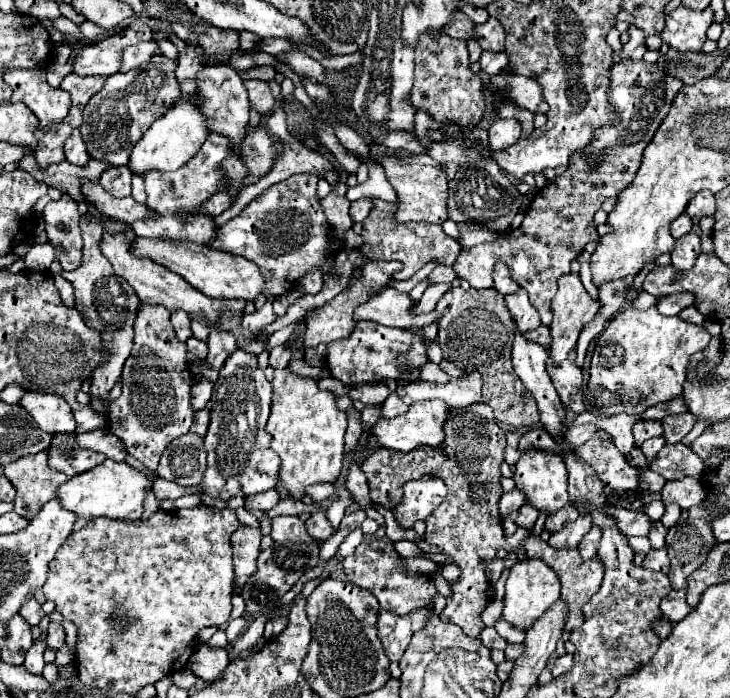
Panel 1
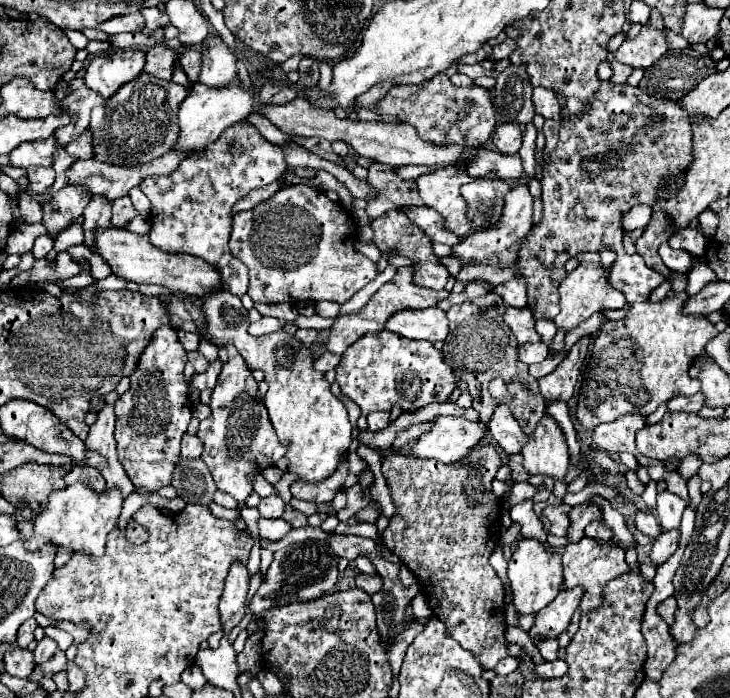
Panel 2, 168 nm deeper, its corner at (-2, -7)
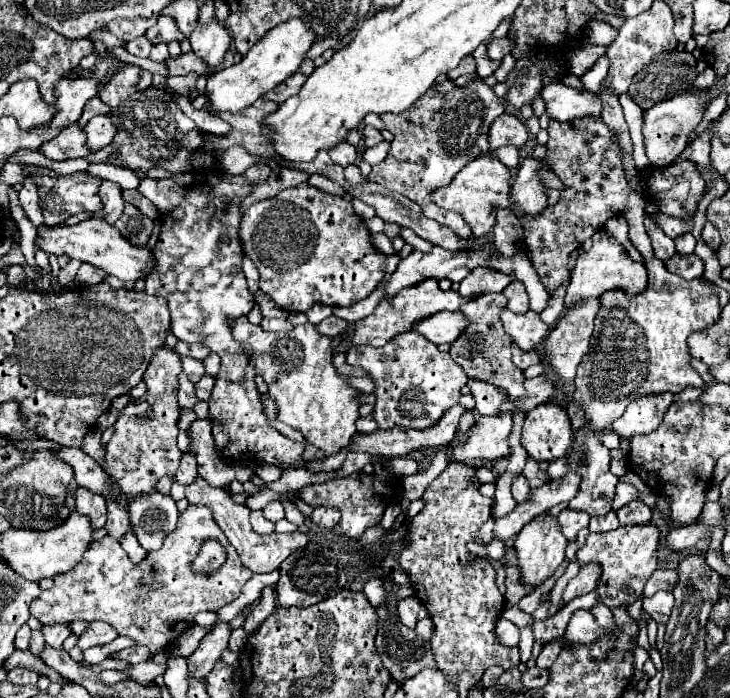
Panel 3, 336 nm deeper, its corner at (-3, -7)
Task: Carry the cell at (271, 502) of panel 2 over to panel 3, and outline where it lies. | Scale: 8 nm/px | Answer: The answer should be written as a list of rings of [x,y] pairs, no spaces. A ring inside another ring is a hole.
[[[272,501],[272,503],[268,503],[264,509],[262,509],[262,513],[264,513],[264,517],[268,519],[268,521],[280,521],[282,517],[284,517],[284,507],[282,507],[282,503],[278,503],[278,501]]]

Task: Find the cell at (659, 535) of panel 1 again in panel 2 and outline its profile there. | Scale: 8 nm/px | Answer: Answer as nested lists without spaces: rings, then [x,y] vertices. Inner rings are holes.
[[[637,511],[635,513],[635,527],[651,539],[659,537],[659,523],[657,523],[657,517],[651,511]]]

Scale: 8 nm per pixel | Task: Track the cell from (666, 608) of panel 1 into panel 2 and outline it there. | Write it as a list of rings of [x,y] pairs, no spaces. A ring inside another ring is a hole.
[[[667,597],[665,601],[661,601],[661,603],[657,605],[657,613],[659,613],[659,617],[661,617],[665,623],[671,623],[671,621],[673,621],[675,609],[677,609],[675,597]]]

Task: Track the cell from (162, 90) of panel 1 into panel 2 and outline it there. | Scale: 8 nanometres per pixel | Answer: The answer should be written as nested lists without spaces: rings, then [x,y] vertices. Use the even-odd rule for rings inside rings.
[[[139,75],[131,85],[123,85],[115,97],[91,113],[91,133],[95,159],[111,165],[139,165],[169,153],[179,137],[177,111],[187,97],[187,89],[173,81],[159,81],[151,75]]]

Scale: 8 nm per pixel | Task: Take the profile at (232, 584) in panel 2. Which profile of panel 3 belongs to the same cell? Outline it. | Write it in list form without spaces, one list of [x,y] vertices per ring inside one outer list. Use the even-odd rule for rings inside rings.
[[[218,621],[216,627],[210,633],[206,633],[206,637],[200,641],[200,647],[188,657],[188,677],[202,679],[212,671],[222,651],[228,649],[230,633],[230,623],[224,621]]]

